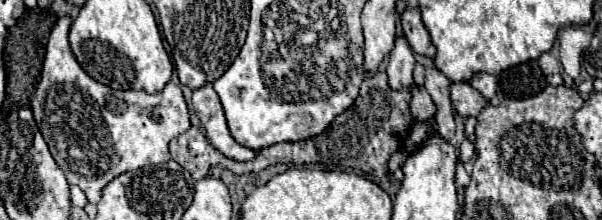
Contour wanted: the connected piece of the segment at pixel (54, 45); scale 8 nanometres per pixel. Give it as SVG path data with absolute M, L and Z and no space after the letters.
M62 16L52 28L52 34L46 46L42 78L36 86L36 94L30 102L30 108L50 148L50 154L56 160L56 164L62 168L62 172L66 174L68 184L76 184L92 204L98 204L102 198L104 186L112 178L128 170L138 170L150 164L168 162L170 140L184 134L190 128L190 120L188 120L188 108L186 108L182 90L174 82L168 82L164 90L158 94L148 94L144 90L112 90L104 84L98 84L90 76L86 76L86 72L82 72L80 64L74 60L70 52L70 42L68 42L70 22L72 22L70 16Z

